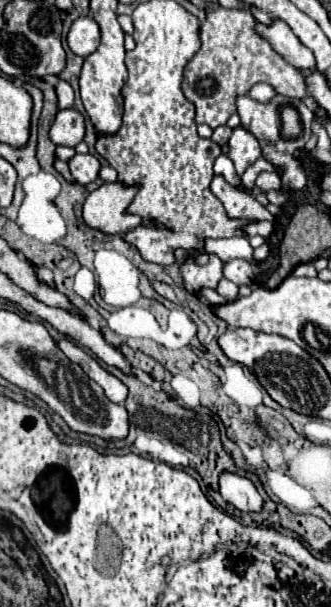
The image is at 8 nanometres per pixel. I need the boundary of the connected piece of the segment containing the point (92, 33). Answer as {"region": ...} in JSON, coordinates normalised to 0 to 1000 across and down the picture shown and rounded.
{"region":[[[245,26],[221,36],[202,72],[233,92],[251,96],[287,86],[287,79],[299,76],[299,40],[281,33],[281,26]]]}

